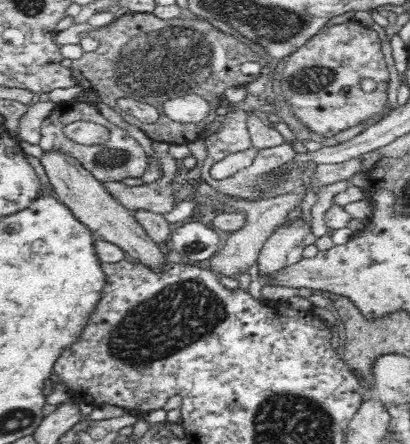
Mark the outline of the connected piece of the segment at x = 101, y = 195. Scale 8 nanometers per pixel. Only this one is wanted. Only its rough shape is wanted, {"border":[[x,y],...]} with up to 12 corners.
{"border":[[62,150],[41,157],[50,190],[97,238],[154,271],[166,254],[133,212]]}

